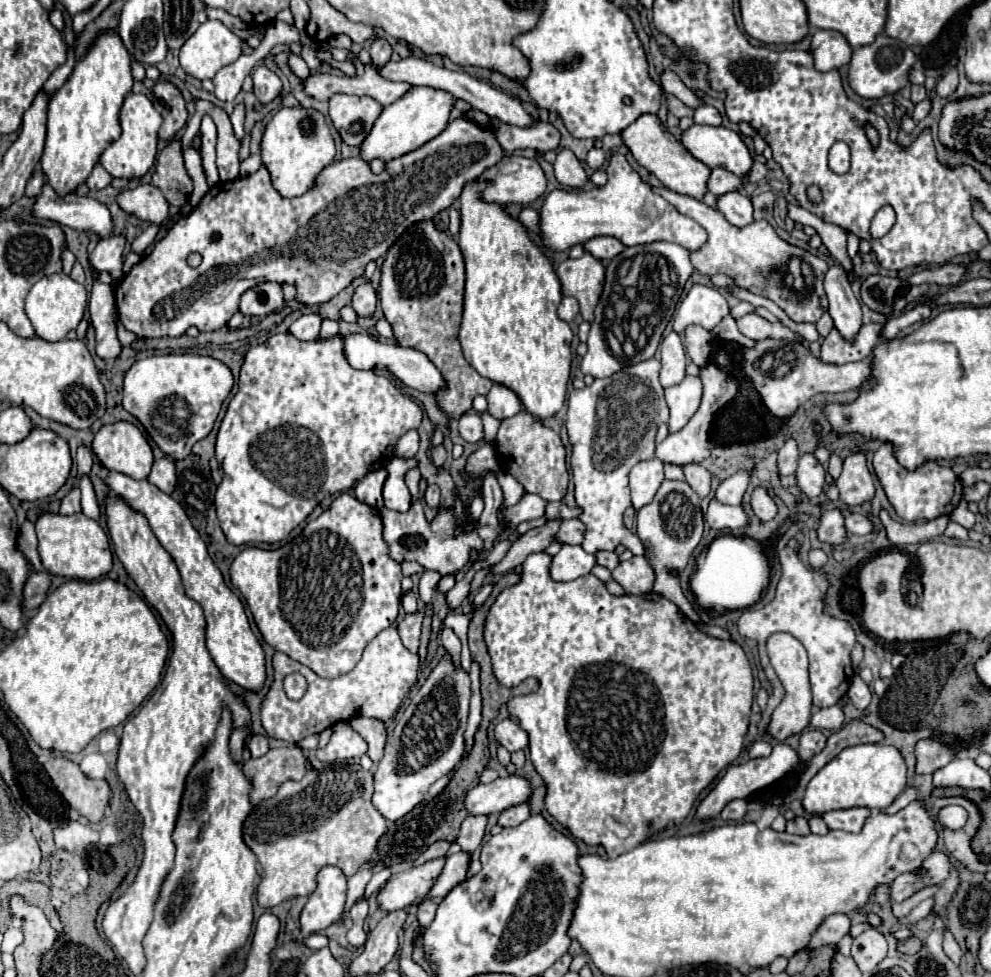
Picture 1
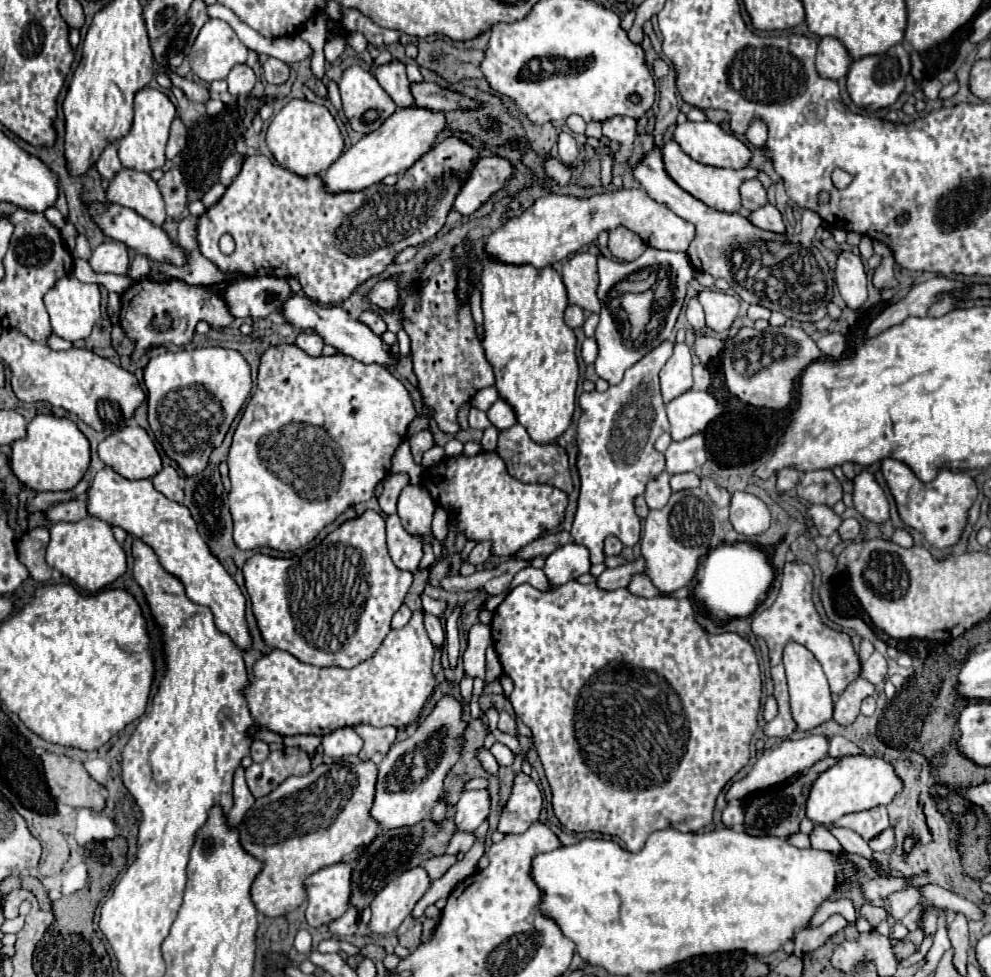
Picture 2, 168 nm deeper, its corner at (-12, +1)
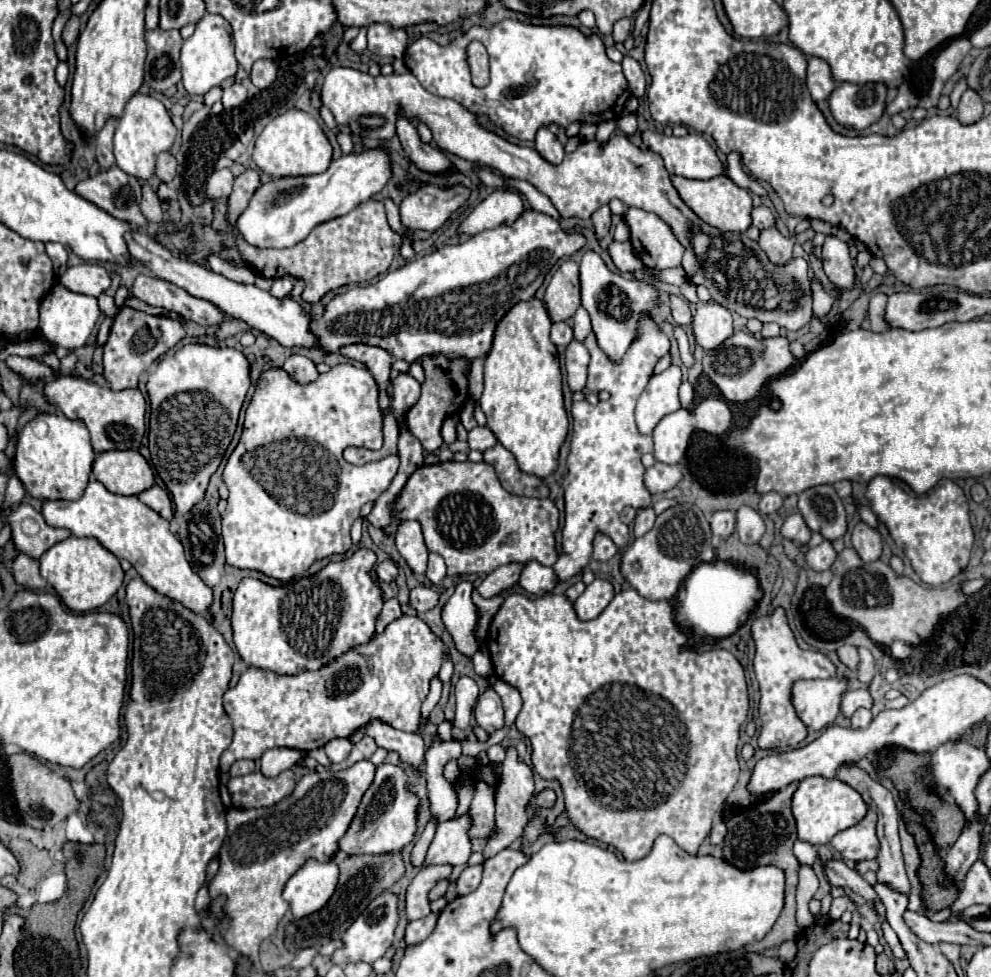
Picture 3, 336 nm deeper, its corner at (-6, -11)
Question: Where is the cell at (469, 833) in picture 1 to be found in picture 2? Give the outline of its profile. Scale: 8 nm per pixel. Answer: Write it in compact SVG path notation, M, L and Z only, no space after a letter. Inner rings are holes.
M455 833L449 843L447 843L447 849L445 853L447 855L457 855L457 853L467 853L471 849L471 845L475 843L475 837L473 833Z

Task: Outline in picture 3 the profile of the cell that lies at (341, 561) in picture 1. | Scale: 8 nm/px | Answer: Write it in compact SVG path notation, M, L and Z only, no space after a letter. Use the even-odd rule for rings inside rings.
M359 547L351 557L327 563L319 573L273 587L247 577L233 595L233 641L241 659L281 675L317 671L375 637L383 591L373 577L377 553Z

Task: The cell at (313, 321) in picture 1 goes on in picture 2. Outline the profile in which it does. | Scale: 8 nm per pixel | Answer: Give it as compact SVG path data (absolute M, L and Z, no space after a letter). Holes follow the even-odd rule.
M303 331L303 333L297 335L295 345L301 347L307 355L319 357L321 351L323 351L323 345L325 345L325 343L323 343L323 339L321 339L317 333L313 333L313 331Z

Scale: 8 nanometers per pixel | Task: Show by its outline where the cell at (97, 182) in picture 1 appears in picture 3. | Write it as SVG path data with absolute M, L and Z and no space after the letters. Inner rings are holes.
M109 119L105 123L105 127L99 131L97 139L95 139L97 163L99 163L101 171L107 171L115 163L115 157L113 157L113 133L115 133L115 127L117 127L117 119Z

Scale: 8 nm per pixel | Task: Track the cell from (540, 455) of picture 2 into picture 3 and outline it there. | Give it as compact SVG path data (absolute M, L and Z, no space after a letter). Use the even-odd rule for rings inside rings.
M501 443L487 449L483 453L485 463L491 463L499 475L501 485L513 493L523 497L549 497L549 487L541 477L523 473L509 449L505 449Z

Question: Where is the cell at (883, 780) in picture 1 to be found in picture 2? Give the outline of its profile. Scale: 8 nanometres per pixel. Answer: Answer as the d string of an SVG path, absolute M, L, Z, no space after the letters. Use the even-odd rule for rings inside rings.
M851 755L839 759L833 767L823 771L811 785L807 797L807 817L813 823L831 827L847 813L859 813L877 805L887 805L901 791L901 779L895 775L891 763L869 755Z

